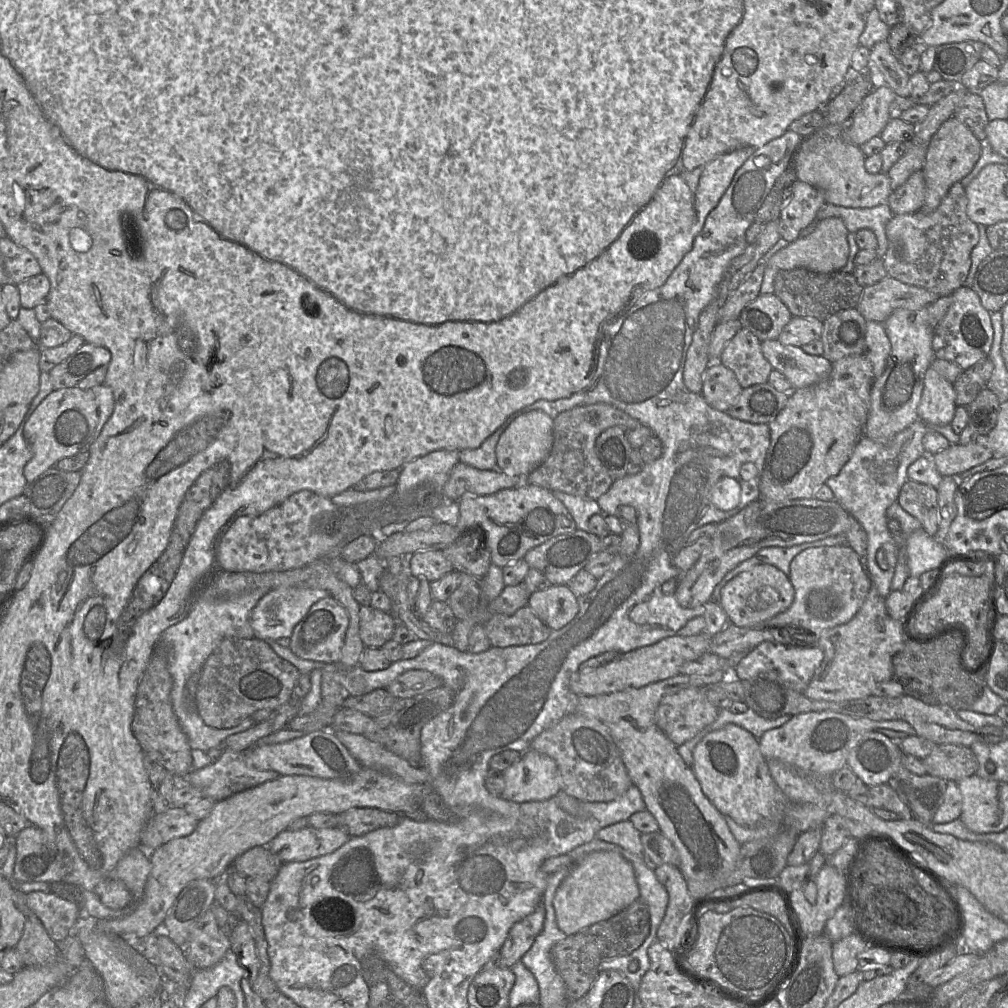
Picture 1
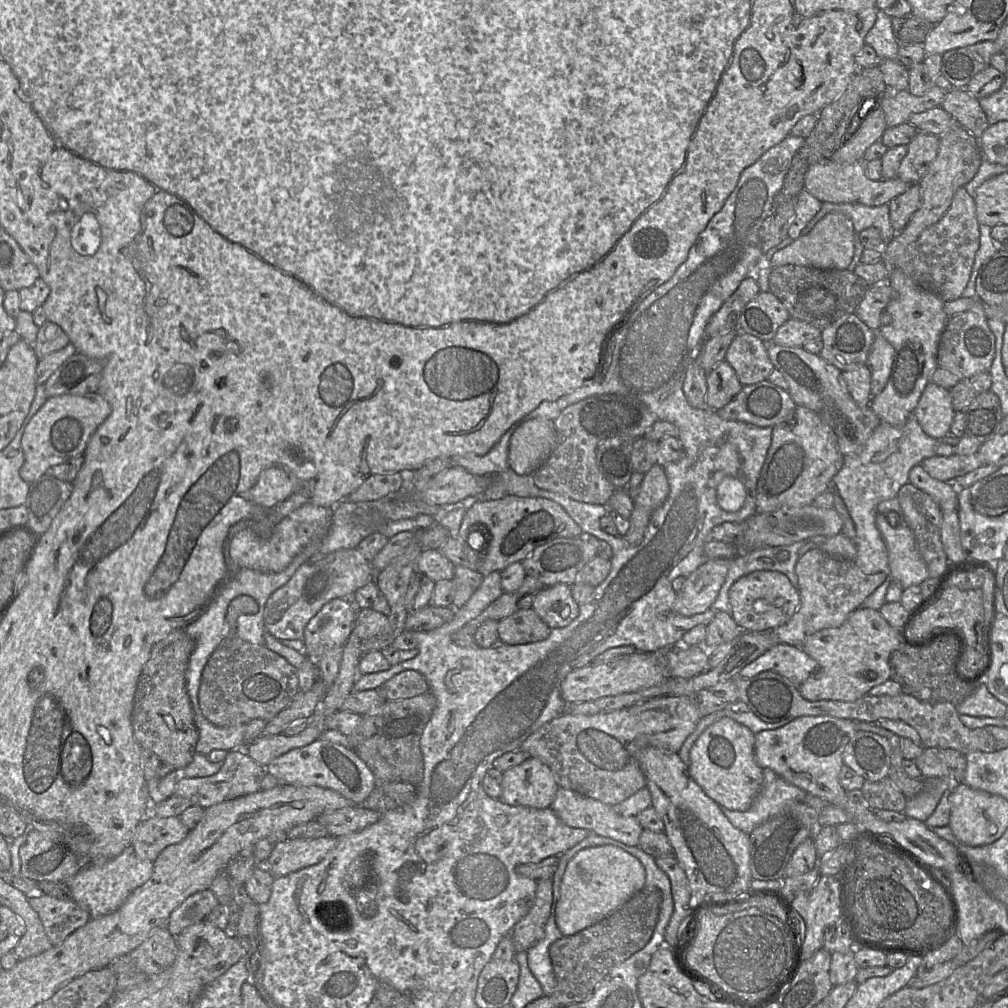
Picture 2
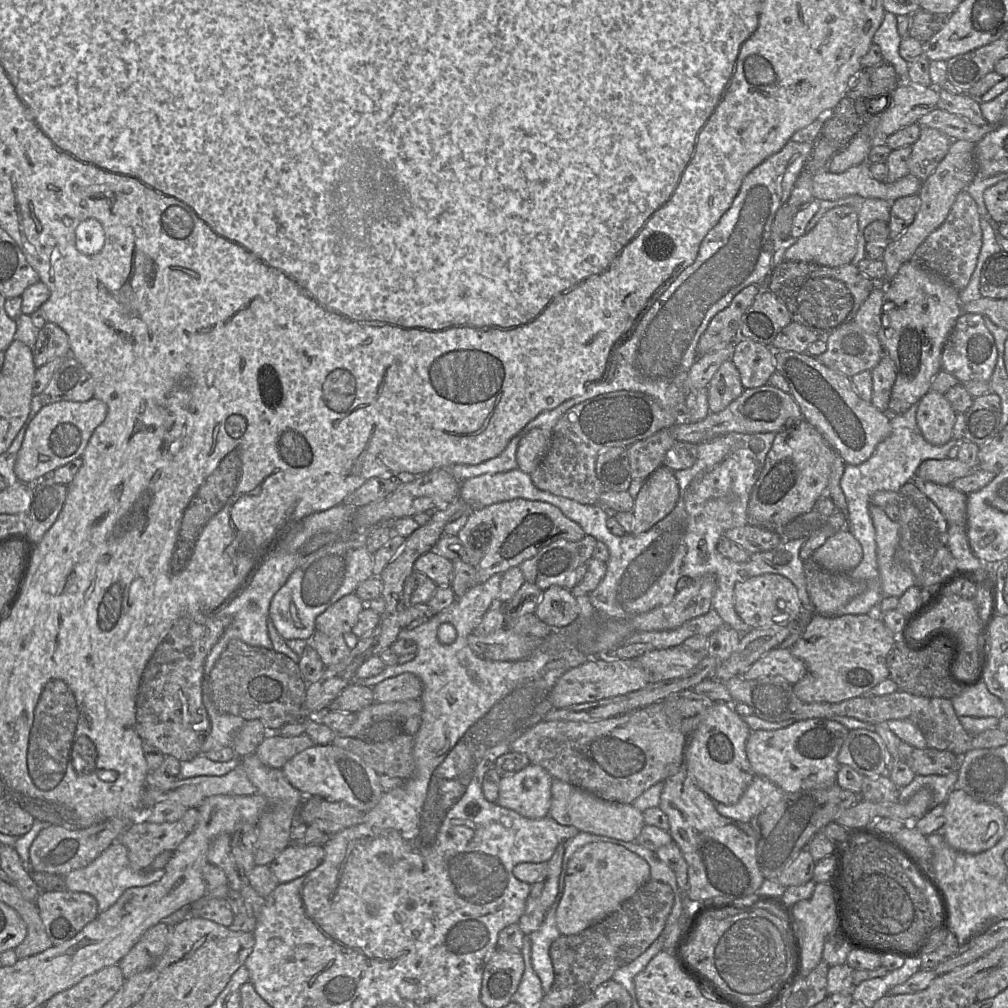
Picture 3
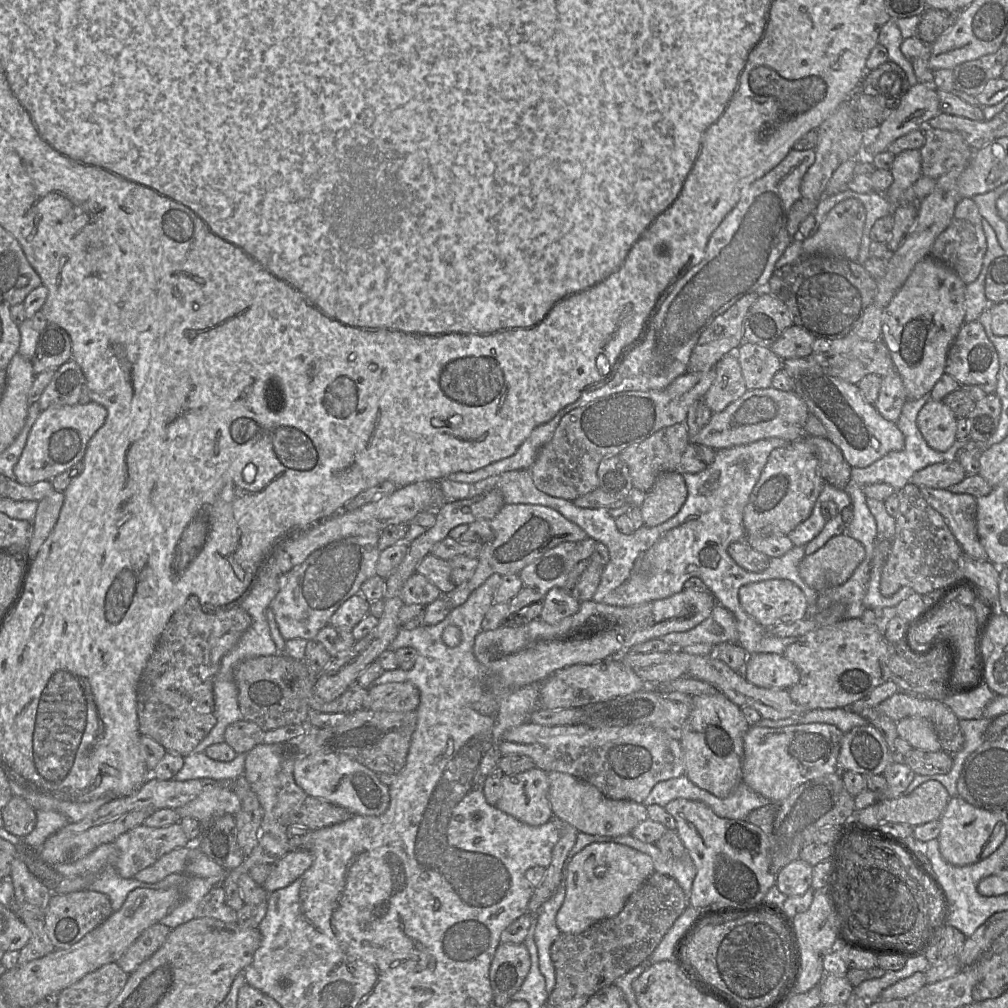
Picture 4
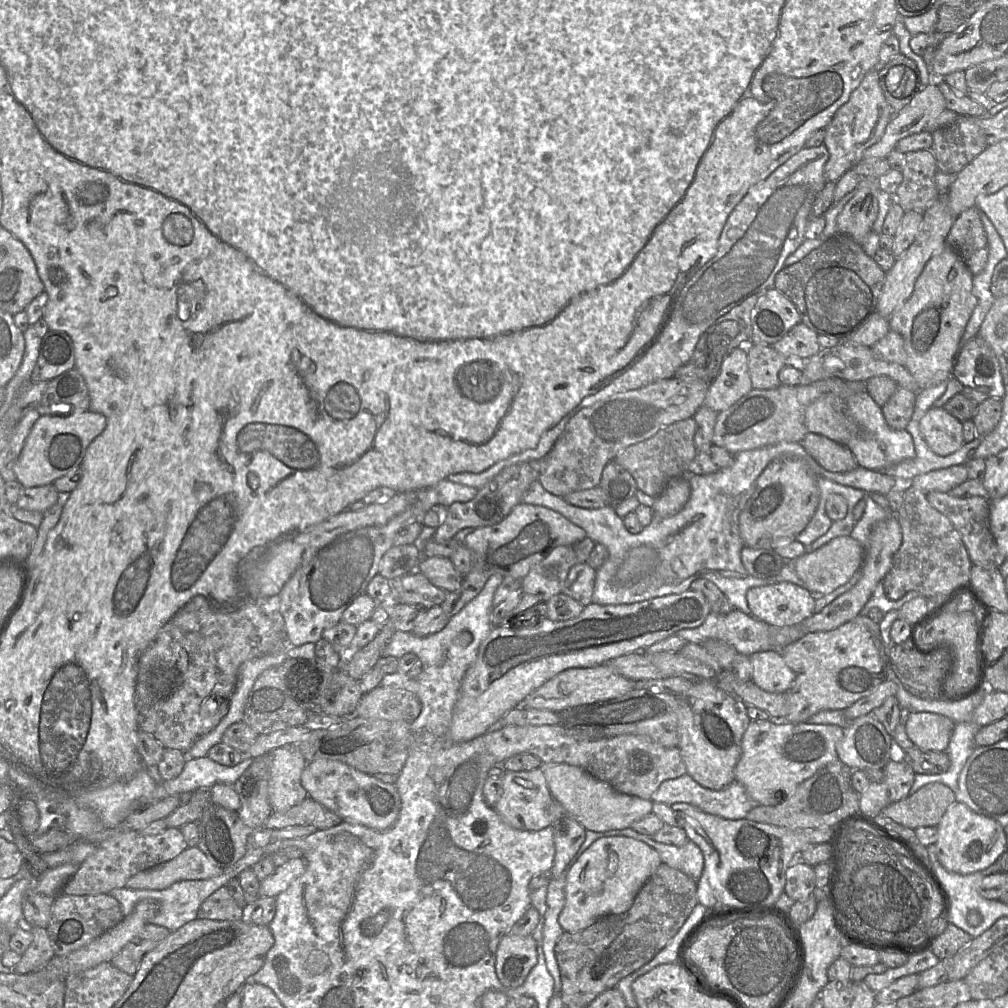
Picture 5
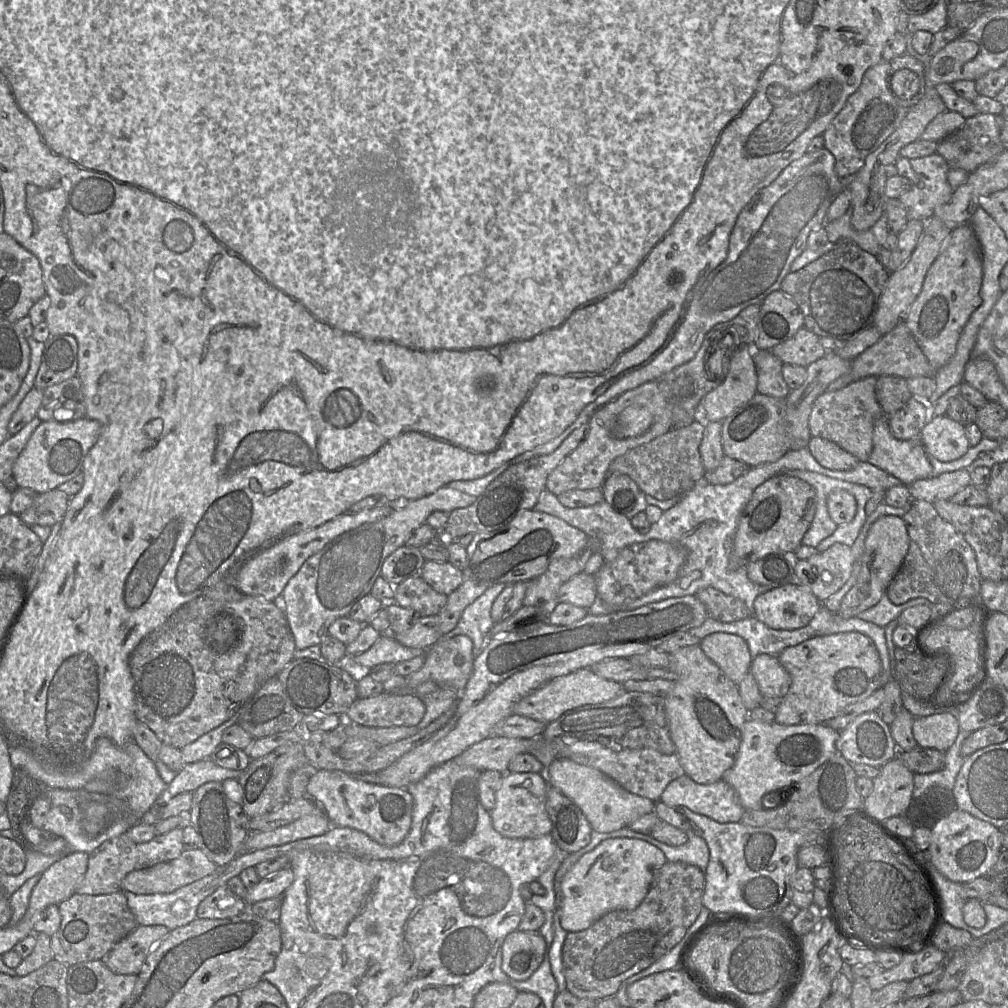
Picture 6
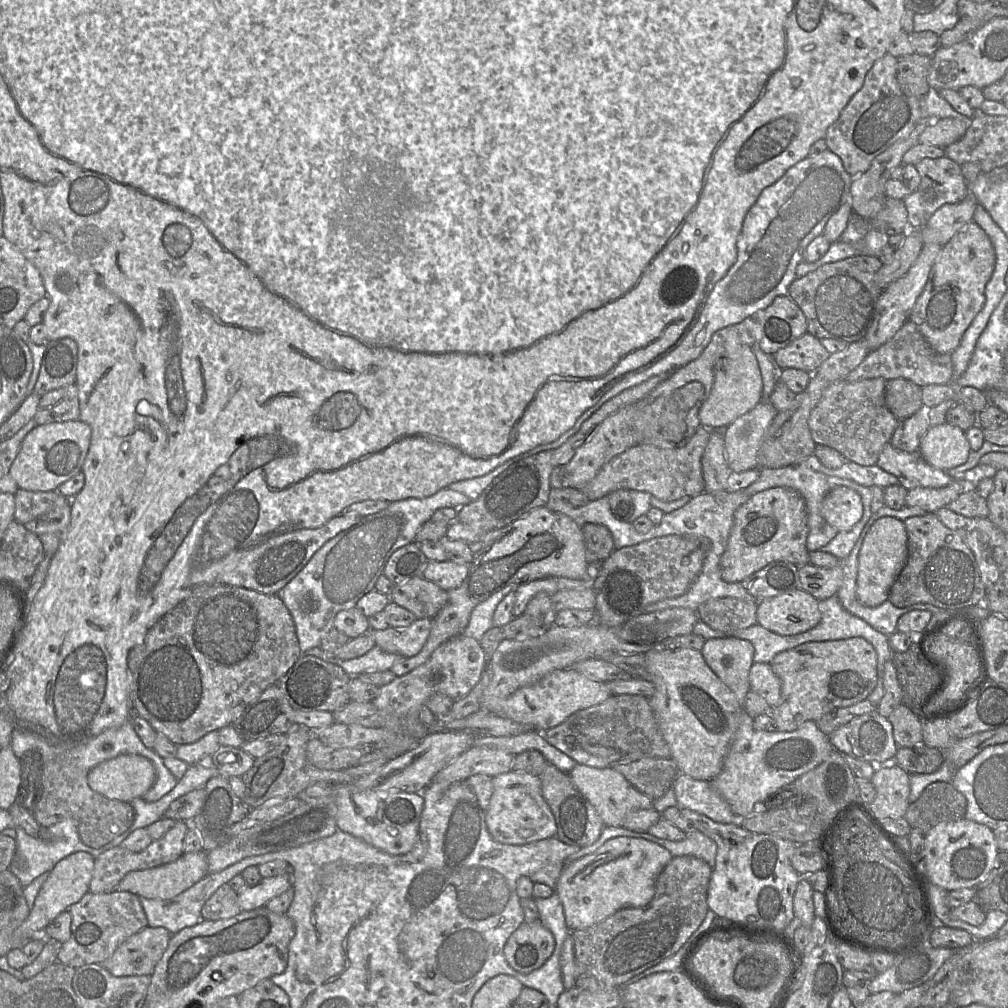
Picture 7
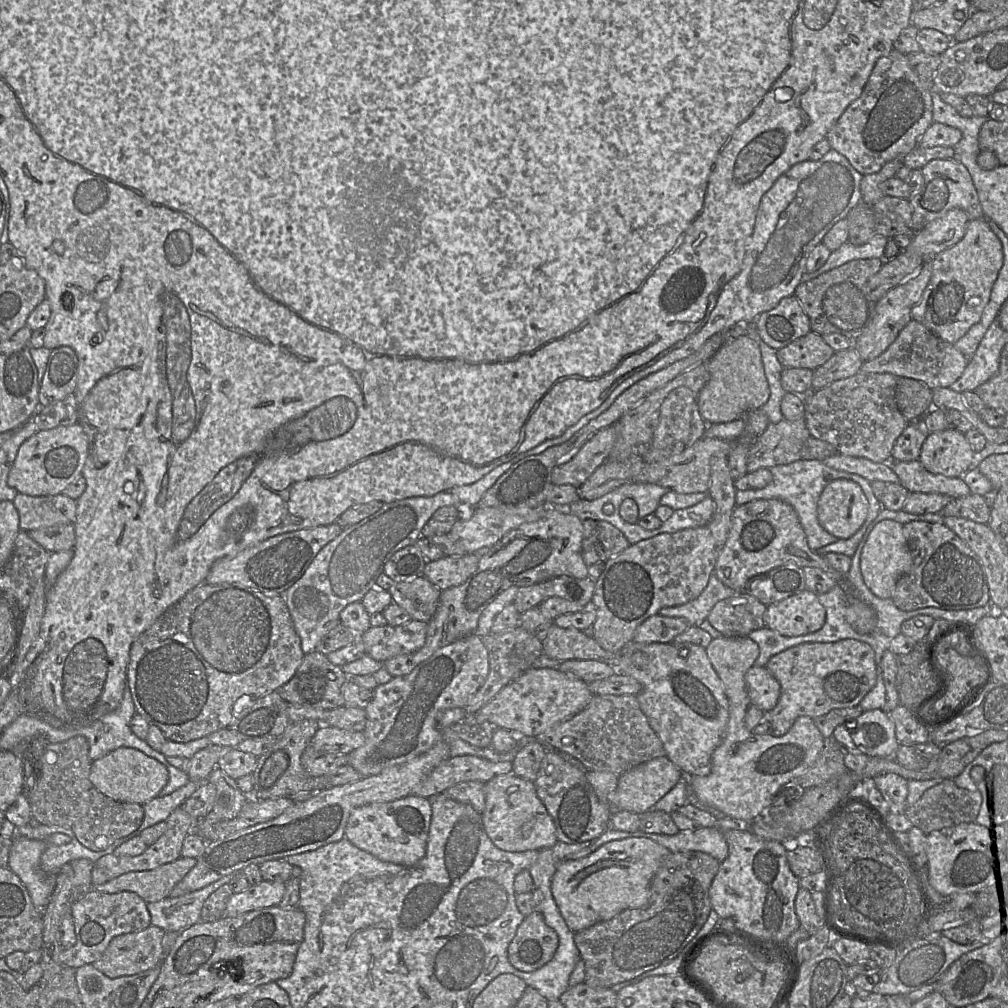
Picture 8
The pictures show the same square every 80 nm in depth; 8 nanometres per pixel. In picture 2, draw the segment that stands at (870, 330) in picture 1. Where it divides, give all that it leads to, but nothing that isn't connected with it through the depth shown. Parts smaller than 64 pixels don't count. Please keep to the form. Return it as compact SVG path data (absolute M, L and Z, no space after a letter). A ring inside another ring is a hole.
M875 332L874 342L867 359L867 365L871 371L871 400L887 385L893 360L893 347L879 332Z

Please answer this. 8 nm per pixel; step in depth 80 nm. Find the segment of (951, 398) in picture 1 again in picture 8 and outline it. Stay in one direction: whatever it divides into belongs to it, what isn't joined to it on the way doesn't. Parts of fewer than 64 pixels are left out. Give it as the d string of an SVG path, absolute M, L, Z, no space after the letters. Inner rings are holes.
M947 428L927 435L919 460L933 474L963 478L974 453L965 434Z

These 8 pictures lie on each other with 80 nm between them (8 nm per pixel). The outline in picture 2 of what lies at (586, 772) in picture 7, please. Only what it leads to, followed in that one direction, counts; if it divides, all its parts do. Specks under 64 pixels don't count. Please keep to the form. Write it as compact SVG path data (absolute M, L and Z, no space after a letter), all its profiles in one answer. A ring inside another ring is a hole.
M559 787L551 809L569 827L585 829L597 836L611 838L627 846L639 846L639 838L643 828L637 818L634 816L621 816L615 812L613 806L582 796L572 790Z

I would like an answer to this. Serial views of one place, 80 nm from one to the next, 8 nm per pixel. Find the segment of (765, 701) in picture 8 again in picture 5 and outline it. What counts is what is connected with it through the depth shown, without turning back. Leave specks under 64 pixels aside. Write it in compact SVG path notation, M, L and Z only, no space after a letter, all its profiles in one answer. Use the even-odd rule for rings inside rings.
M760 651L749 657L753 682L770 693L786 693L795 680L795 673L787 666L780 652Z

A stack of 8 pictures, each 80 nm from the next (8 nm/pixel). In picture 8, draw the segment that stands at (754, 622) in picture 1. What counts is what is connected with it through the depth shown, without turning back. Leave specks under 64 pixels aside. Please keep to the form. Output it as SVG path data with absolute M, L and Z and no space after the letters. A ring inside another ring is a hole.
M804 590L780 602L767 606L765 627L785 637L797 637L820 630L826 611L818 596Z

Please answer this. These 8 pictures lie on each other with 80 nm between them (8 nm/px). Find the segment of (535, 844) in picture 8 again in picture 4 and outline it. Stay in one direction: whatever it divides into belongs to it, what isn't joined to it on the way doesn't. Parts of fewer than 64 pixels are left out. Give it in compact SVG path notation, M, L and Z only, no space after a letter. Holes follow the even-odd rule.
M539 768L513 775L503 775L502 793L496 804L500 811L529 826L541 826L553 818L549 801L548 774Z

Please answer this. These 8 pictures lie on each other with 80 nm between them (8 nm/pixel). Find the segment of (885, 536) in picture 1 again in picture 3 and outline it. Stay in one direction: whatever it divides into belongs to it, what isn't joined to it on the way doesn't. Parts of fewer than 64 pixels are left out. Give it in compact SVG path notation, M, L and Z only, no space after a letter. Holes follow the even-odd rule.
M918 402L904 413L891 415L891 433L877 445L871 457L860 465L846 464L840 481L848 505L846 529L858 540L863 550L863 558L860 564L849 574L855 580L865 581L867 589L839 609L834 616L869 614L872 608L883 599L876 557L876 531L869 511L871 496L880 491L898 492L905 483L912 481L923 461L946 459L949 450L956 445L954 439L941 446L928 443L917 425L917 408Z

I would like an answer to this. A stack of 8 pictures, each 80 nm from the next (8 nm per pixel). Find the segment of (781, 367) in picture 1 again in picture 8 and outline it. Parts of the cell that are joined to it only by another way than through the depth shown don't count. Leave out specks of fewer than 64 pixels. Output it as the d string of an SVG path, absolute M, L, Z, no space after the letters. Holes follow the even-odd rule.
M919 459L908 462L890 460L889 463L899 477L899 483L910 493L938 493L953 499L971 494L962 477L933 474L925 469Z

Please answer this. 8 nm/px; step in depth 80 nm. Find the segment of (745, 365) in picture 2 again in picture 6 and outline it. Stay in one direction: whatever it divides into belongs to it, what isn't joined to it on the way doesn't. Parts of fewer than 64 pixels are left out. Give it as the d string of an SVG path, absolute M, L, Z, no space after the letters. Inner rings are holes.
M754 350L753 359L758 376L758 393L787 399L791 390L783 379L784 363L772 350Z

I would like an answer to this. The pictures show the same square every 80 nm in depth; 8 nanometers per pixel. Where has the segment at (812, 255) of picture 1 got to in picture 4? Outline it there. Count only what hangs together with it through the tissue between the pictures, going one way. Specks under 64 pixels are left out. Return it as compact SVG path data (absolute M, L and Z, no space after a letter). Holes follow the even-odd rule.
M850 198L834 206L817 231L802 240L802 254L818 254L855 261L859 255L866 211L863 204Z

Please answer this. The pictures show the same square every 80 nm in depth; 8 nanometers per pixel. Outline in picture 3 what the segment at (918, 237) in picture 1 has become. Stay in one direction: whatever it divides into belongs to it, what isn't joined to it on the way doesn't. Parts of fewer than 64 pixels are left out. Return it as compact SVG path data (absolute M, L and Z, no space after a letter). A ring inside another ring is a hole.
M966 190L956 197L945 221L916 249L912 260L937 274L958 292L969 283L982 246L980 215L975 201Z

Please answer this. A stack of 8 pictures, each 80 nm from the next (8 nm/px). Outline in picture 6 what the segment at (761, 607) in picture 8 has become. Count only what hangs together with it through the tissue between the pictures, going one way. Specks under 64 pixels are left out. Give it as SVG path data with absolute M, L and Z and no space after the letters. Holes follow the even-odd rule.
M714 588L701 589L696 597L705 606L707 617L719 622L731 623L753 616L742 601Z

